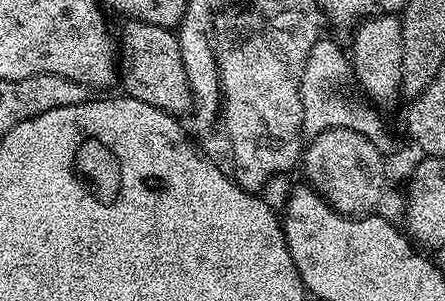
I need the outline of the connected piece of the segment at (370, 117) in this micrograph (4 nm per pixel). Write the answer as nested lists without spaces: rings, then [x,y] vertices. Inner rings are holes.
[[[322,38],[311,46],[311,54],[307,54],[307,62],[303,66],[303,78],[301,79],[301,101],[303,102],[303,126],[302,133],[312,138],[323,134],[327,130],[355,130],[363,134],[375,145],[376,148],[388,150],[393,144],[393,136],[389,128],[384,124],[376,107],[359,104],[353,97],[345,96],[337,92],[337,88],[345,87],[349,80],[354,79],[350,57],[333,40]]]

